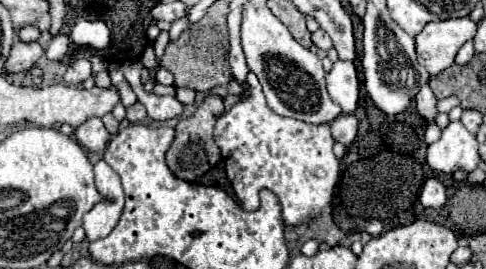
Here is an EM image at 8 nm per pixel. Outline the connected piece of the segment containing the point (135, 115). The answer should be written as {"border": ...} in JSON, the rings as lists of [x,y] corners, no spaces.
{"border":[[[135,103],[135,105],[131,105],[131,107],[127,109],[127,121],[129,121],[129,123],[143,121],[145,117],[147,117],[147,113],[145,113],[145,107],[143,107],[141,103]]]}

